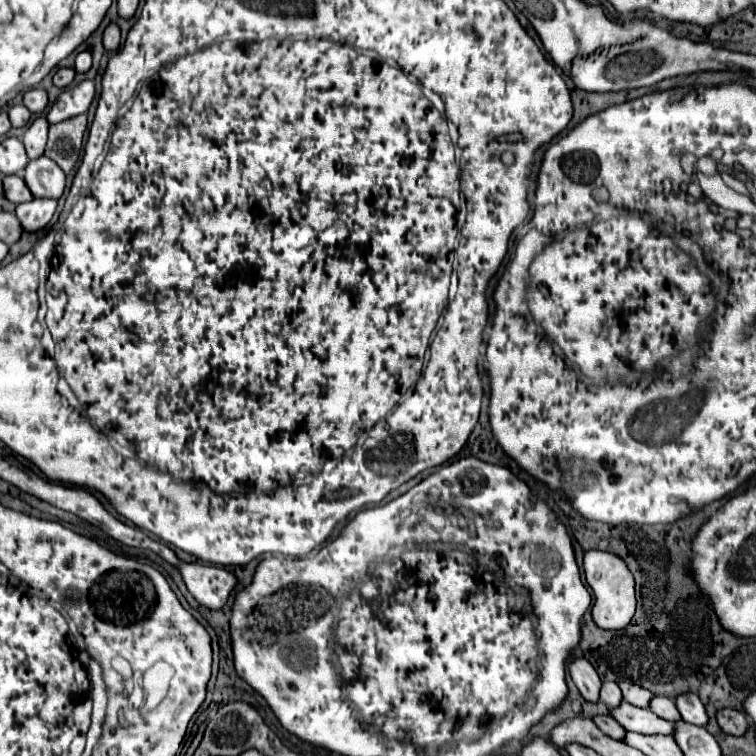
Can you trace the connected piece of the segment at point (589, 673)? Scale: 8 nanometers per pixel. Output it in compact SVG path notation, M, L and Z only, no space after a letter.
M576 658L572 664L570 664L570 674L572 674L572 680L574 684L578 686L582 698L586 702L600 702L600 688L602 688L602 680L598 678L596 670L592 668L592 664L584 658Z

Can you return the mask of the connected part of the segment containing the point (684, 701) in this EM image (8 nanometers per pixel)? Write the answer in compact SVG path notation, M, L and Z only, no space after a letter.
M682 694L674 702L676 702L684 722L694 724L694 726L706 726L708 724L708 714L706 714L706 708L700 702L698 694Z

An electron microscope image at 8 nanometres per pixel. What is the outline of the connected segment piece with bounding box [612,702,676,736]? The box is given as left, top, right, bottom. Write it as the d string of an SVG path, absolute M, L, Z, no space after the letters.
M628 702L620 704L620 710L612 710L612 718L620 722L628 732L638 732L638 734L664 734L664 736L674 736L674 722L668 722L660 716L656 716L650 708L640 710L634 706L628 706Z

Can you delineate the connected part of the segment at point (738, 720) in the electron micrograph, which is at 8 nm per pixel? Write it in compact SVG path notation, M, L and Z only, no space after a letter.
M720 710L718 724L726 734L732 734L732 736L744 736L748 732L748 720L738 710Z

